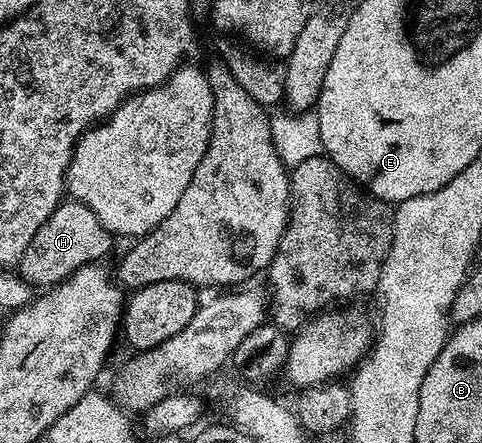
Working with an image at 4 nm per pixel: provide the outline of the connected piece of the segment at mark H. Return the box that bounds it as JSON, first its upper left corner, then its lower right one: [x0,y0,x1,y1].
[19,201,111,288]

